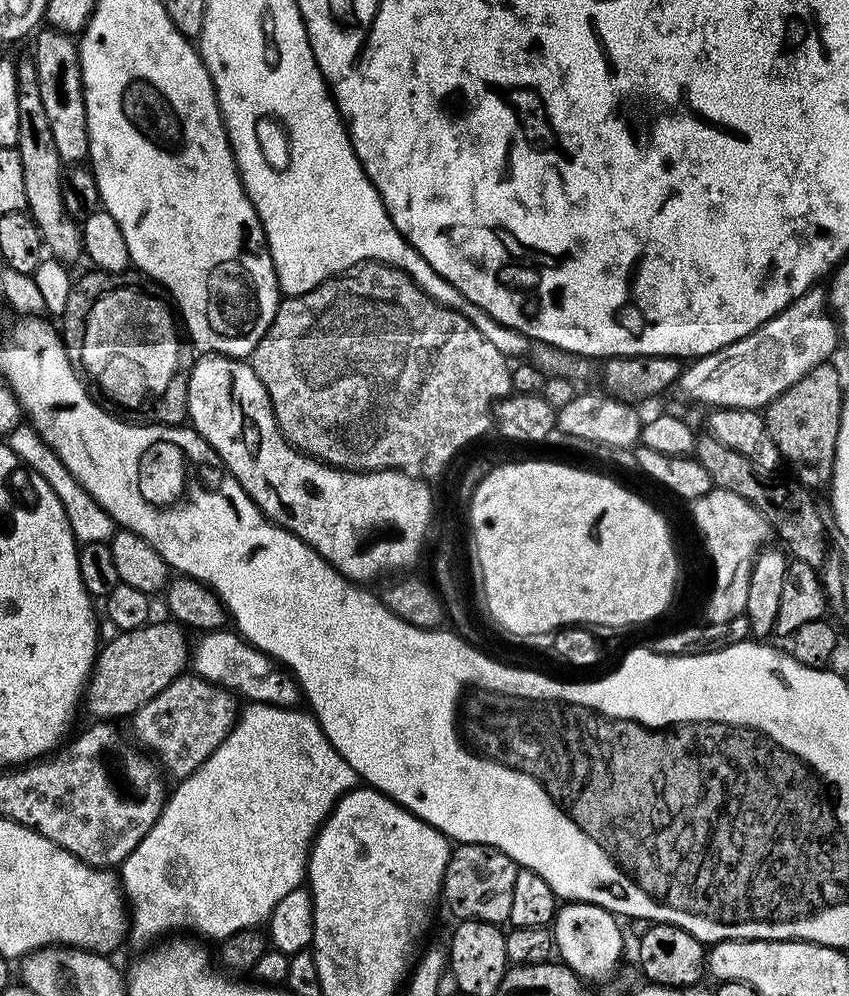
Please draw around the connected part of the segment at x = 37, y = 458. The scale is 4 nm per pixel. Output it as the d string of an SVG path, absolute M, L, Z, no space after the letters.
M22 422L6 438L6 443L10 445L21 463L29 471L41 474L50 488L58 494L59 501L62 502L66 510L77 543L89 544L90 542L100 541L107 543L111 539L111 536L116 531L116 523L112 516L106 514L100 504L95 502L93 496L70 474L62 460L54 454L53 448L45 442L31 424Z

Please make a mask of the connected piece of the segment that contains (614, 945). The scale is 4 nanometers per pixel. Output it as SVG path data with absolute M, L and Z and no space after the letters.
M564 902L556 909L556 918L550 925L555 951L581 980L608 980L620 964L624 952L625 933L622 924L613 913L597 904Z

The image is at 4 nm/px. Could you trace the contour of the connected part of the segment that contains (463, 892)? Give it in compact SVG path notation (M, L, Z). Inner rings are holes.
M457 843L446 866L442 904L456 915L457 921L481 920L501 926L507 925L517 867L501 848L489 844Z

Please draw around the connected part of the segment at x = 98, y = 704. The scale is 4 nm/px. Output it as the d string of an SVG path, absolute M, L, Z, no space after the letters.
M149 622L138 630L116 632L108 645L96 653L92 675L82 697L83 707L100 722L116 722L119 716L131 717L150 698L162 694L190 664L189 633L175 622Z

